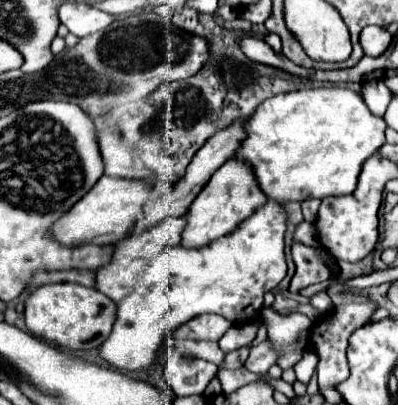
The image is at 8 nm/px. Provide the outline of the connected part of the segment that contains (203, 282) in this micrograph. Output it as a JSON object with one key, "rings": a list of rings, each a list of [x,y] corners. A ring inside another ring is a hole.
{"rings":[[[268,201],[252,215],[252,219],[242,223],[242,227],[238,227],[238,231],[234,231],[230,237],[222,237],[202,249],[184,249],[178,245],[162,251],[156,259],[150,261],[138,287],[132,289],[130,295],[126,295],[118,303],[114,329],[110,337],[98,347],[98,355],[120,371],[144,371],[158,359],[166,335],[198,315],[218,313],[232,325],[246,325],[260,321],[260,311],[264,307],[264,293],[274,289],[286,277],[284,231],[286,231],[286,213],[282,205]]]}

